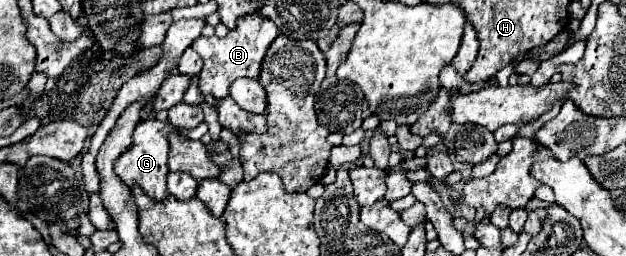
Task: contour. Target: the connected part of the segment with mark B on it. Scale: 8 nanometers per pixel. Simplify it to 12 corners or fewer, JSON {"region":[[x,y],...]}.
{"region":[[243,16],[225,38],[197,38],[201,94],[229,96],[229,84],[257,80],[279,30]]}

